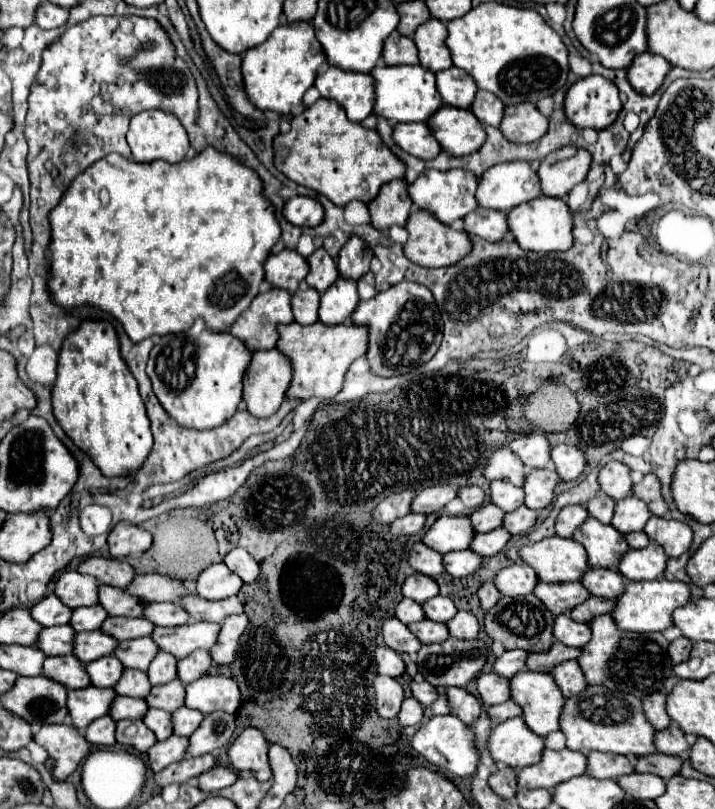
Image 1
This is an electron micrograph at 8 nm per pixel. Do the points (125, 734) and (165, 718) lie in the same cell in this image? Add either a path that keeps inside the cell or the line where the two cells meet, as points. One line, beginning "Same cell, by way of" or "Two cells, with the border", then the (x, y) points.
Two cells, with the border (143, 720), (143, 722), (146, 723), (146, 725), (153, 731), (153, 734), (156, 734), (158, 742)

